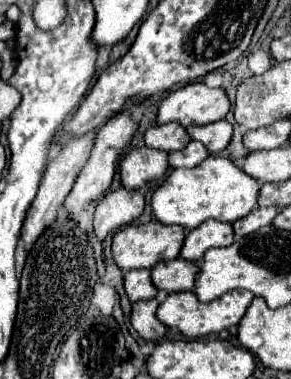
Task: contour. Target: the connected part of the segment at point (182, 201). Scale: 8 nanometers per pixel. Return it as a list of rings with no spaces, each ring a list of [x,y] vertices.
[[[209,156],[195,168],[175,168],[155,190],[151,208],[163,224],[179,224],[187,230],[197,228],[203,220],[221,220],[233,224],[257,208],[261,184],[237,168],[229,158]]]

